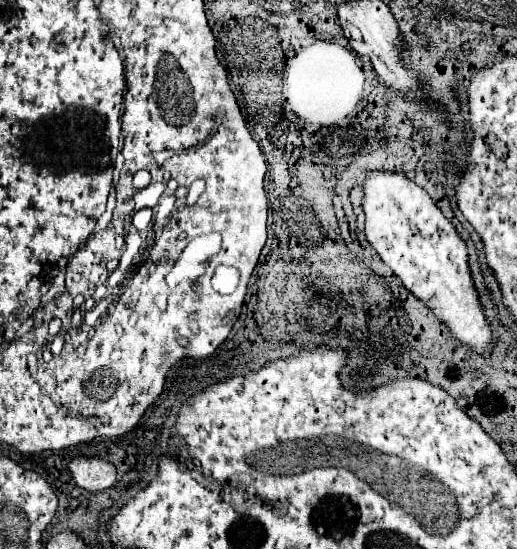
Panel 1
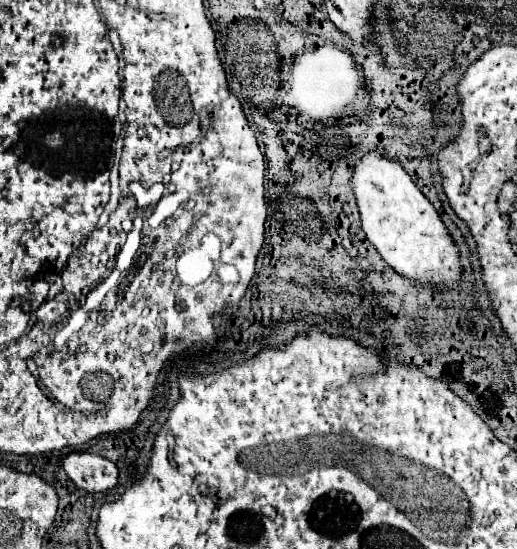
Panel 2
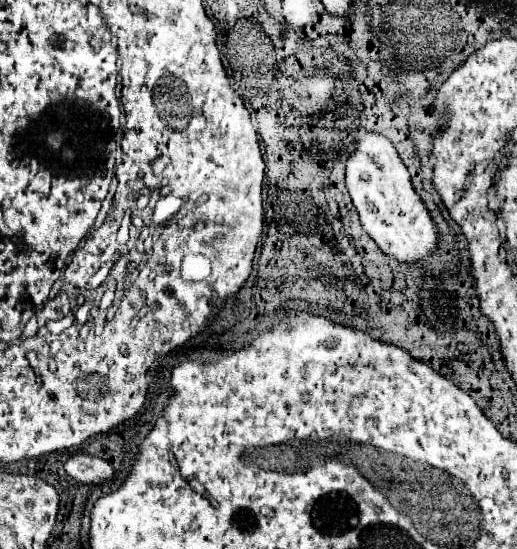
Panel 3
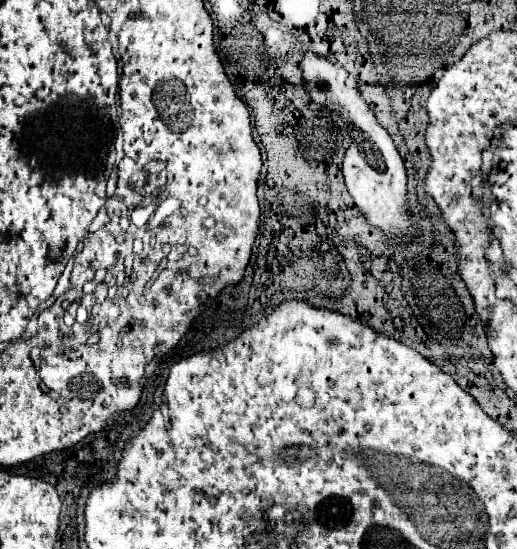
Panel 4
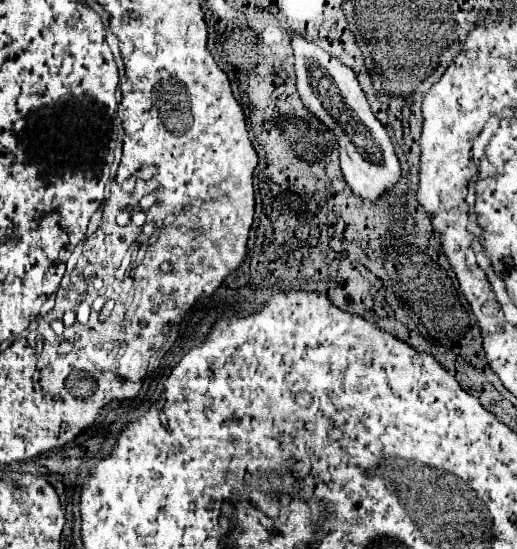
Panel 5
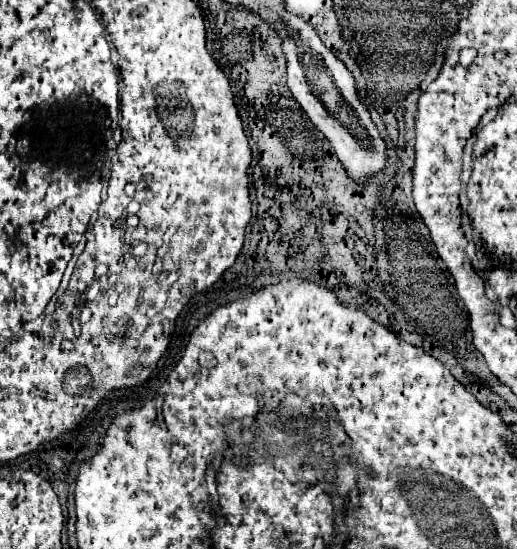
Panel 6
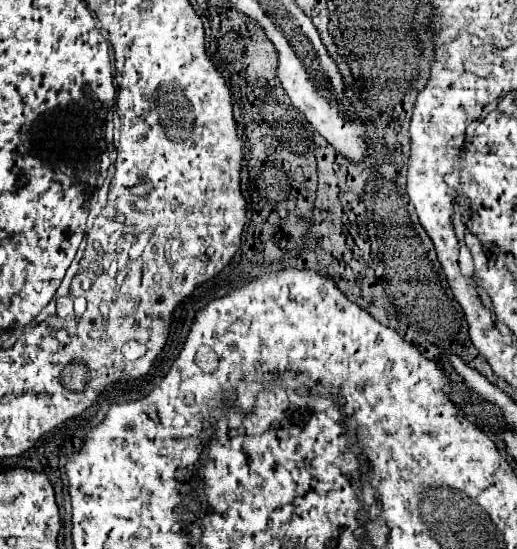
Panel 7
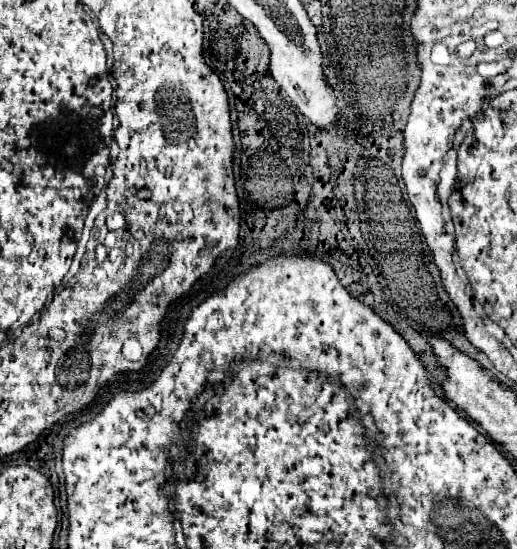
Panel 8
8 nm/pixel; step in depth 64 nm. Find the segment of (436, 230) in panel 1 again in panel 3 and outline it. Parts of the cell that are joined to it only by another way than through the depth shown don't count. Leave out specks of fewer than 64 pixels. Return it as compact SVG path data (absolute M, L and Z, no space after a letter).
M354 124L352 136L358 146L346 160L346 188L360 214L364 232L374 238L384 254L400 262L414 262L434 252L438 240L434 222L414 192L410 174L392 142L380 132L366 130L364 124Z

